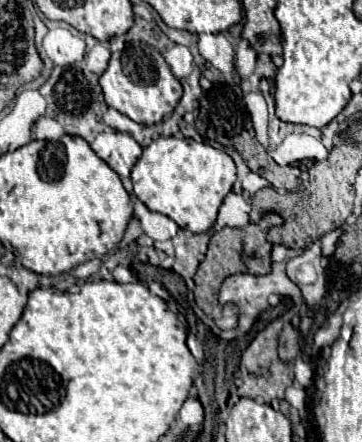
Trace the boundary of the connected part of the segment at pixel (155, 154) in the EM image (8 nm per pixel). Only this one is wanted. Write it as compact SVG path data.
M156 138L152 140L136 166L132 168L134 194L152 212L172 218L180 228L194 234L208 232L218 216L220 204L236 182L236 166L232 158L210 144L192 138Z

